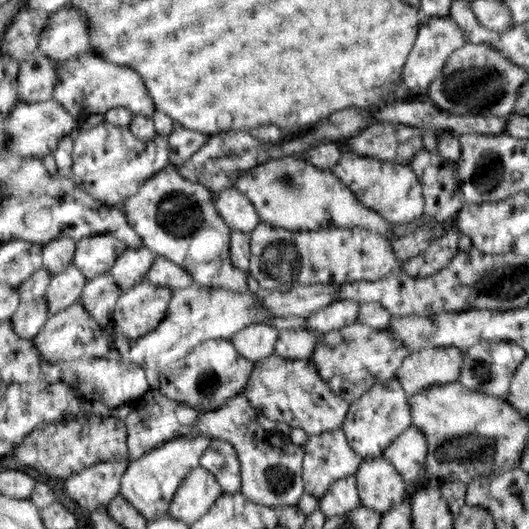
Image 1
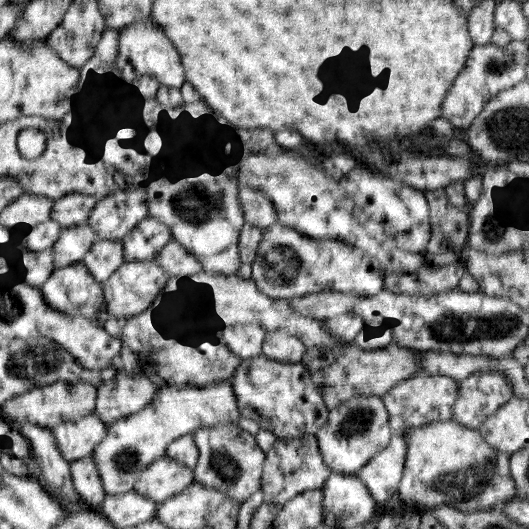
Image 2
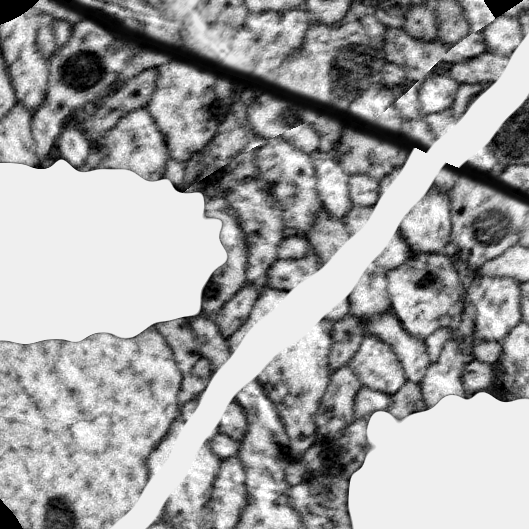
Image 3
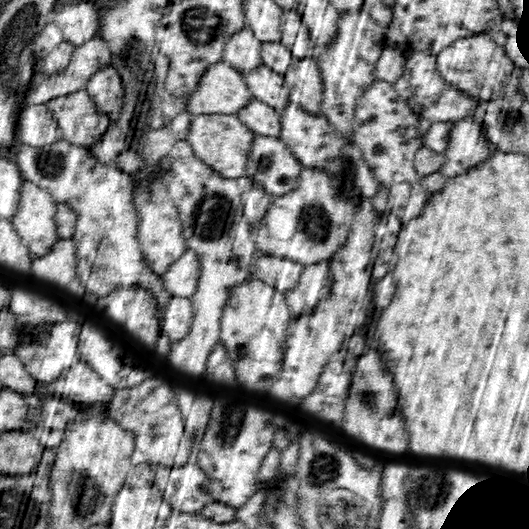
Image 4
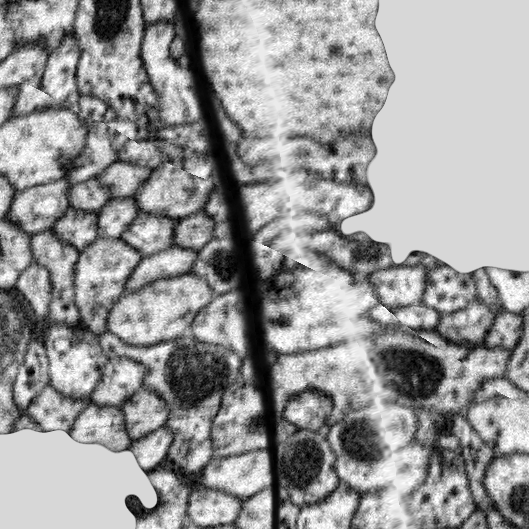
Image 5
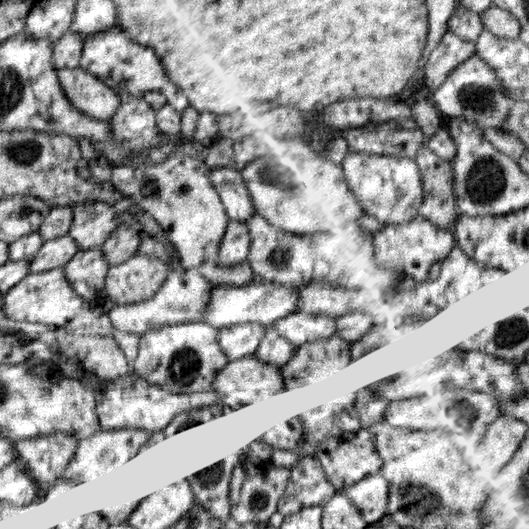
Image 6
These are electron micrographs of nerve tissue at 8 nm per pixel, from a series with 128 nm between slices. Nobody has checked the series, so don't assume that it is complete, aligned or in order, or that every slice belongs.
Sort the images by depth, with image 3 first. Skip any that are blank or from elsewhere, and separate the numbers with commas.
3, 6, 1, 2, 4, 5

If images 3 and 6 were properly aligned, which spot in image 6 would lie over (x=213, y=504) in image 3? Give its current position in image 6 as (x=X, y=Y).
(x=94, y=80)

